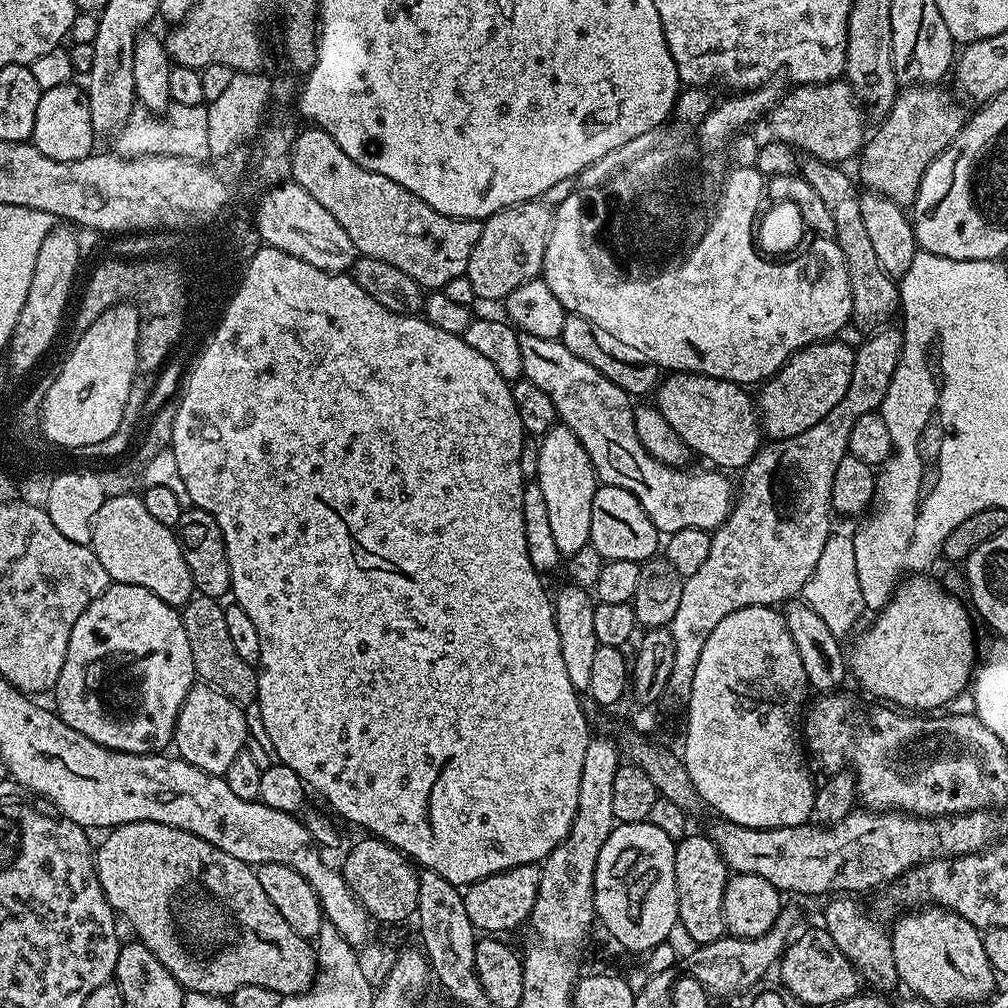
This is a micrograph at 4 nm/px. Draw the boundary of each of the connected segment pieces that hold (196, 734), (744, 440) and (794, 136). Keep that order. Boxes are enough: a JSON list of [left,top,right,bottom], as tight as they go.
[[174,682,248,776],[654,372,762,470],[766,78,866,165]]

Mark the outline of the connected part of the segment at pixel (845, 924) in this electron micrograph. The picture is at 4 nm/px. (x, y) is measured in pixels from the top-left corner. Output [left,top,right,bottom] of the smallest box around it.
[824,894,900,994]

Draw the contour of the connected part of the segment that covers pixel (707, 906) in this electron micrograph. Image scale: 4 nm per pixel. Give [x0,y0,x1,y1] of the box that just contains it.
[674,834,730,945]

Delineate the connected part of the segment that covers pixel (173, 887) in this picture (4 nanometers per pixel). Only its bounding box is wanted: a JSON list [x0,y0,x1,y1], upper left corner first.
[94,820,318,998]

